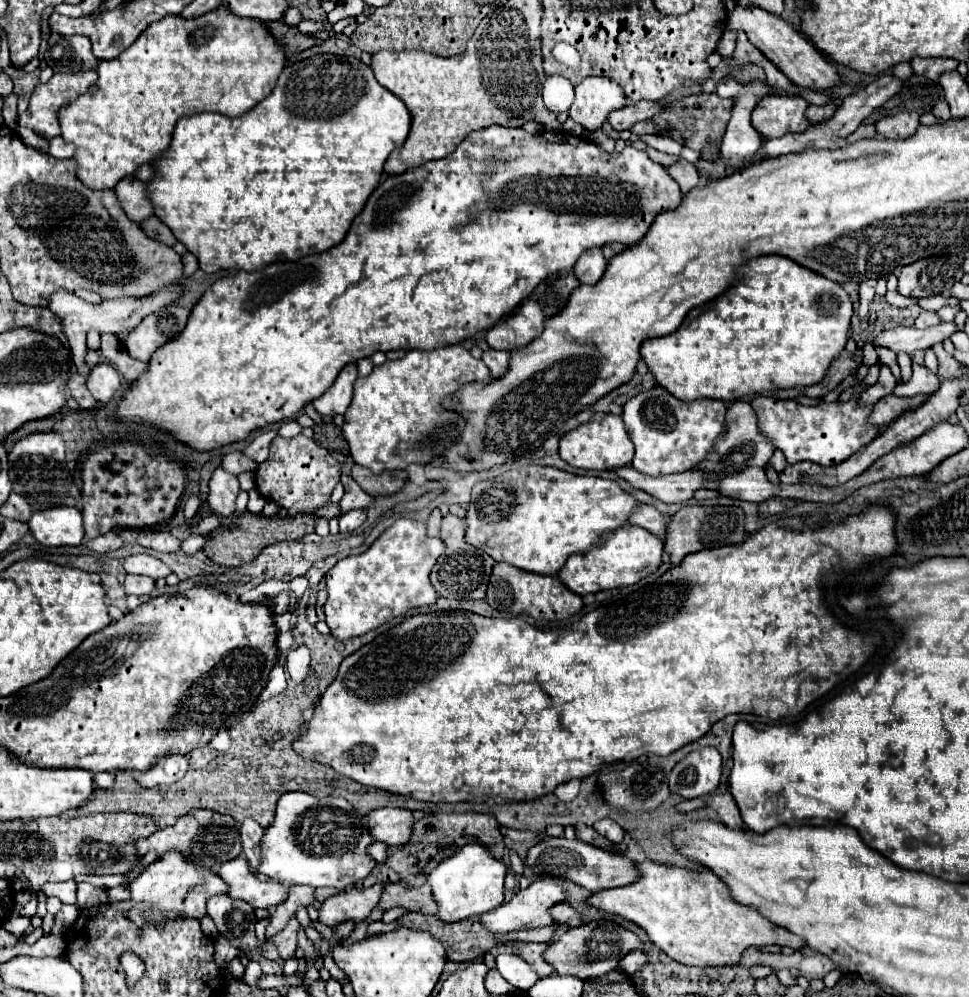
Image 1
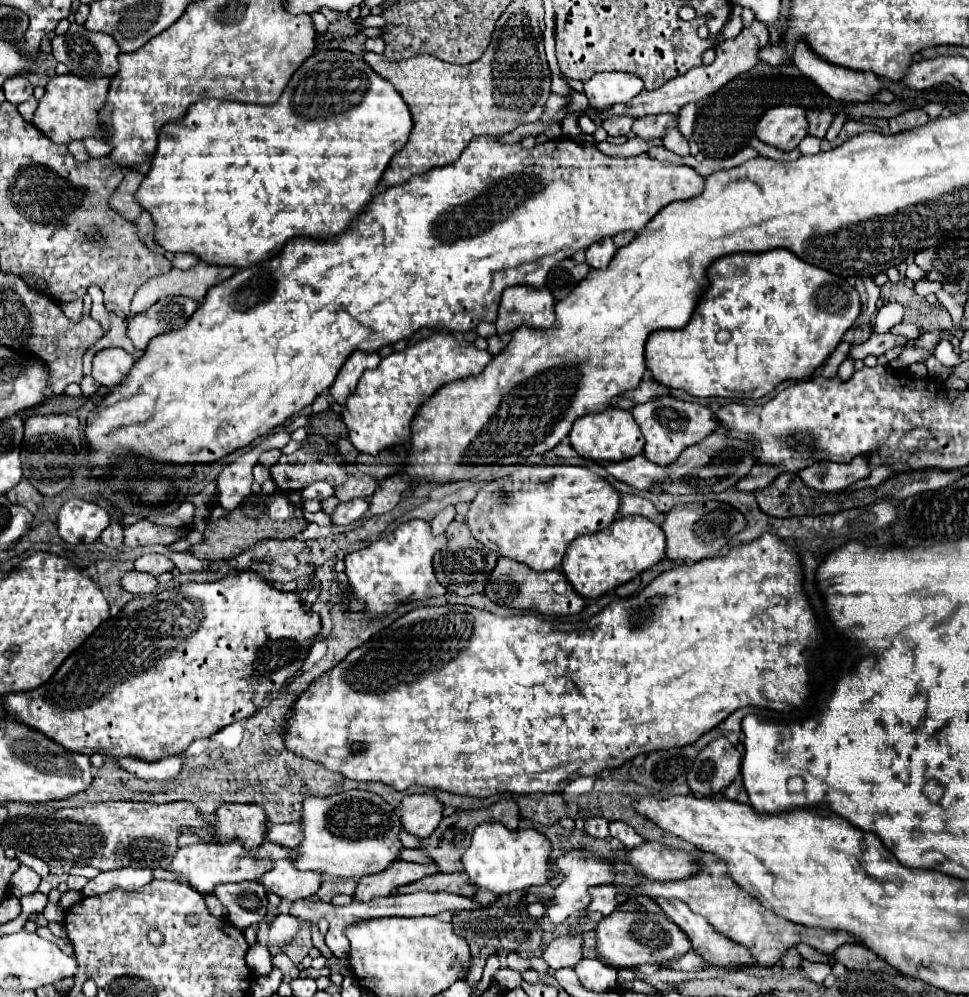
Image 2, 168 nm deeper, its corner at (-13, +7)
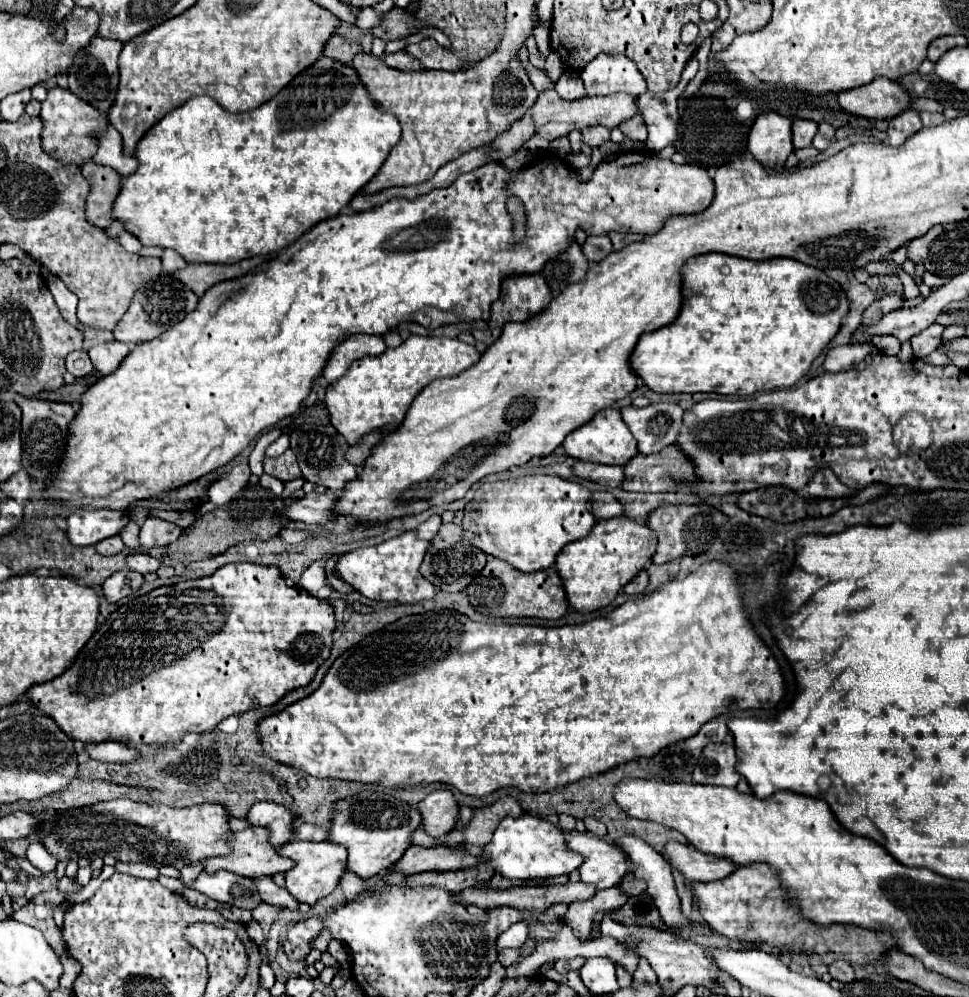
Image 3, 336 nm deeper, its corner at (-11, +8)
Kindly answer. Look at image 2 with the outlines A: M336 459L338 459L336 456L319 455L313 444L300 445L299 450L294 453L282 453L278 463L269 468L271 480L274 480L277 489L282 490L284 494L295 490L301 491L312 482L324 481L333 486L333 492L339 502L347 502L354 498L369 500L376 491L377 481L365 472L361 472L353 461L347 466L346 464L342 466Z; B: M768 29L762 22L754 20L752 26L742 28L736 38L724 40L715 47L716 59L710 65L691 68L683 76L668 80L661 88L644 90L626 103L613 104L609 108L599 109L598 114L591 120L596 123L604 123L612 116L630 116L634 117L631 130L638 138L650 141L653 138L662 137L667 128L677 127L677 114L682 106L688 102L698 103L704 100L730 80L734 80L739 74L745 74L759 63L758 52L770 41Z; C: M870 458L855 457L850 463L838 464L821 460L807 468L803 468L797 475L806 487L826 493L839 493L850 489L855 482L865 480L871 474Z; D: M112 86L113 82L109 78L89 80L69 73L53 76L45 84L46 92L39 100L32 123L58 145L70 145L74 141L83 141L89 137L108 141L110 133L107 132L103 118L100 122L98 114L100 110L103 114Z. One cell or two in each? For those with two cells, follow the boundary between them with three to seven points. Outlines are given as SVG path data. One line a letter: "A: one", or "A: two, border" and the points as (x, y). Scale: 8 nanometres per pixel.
A: two, border (347, 465), (345, 479), (333, 487)
B: two, border (676, 115), (669, 113), (646, 114), (634, 119)
C: one
D: one

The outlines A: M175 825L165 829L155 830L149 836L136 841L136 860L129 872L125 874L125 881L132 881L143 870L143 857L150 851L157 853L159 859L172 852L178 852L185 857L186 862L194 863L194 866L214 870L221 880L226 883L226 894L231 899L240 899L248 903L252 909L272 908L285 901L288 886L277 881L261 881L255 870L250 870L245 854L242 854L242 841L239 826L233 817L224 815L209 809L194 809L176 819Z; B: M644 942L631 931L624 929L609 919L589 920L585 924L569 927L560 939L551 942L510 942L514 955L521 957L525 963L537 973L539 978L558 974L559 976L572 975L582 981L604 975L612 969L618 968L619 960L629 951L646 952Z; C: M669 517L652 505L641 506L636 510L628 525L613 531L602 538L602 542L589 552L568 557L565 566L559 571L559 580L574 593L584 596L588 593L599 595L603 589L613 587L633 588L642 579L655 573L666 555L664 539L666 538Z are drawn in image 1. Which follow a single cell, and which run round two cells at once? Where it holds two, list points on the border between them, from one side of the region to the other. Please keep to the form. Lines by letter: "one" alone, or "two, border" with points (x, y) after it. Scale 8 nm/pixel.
A: two, border (241, 854), (223, 863), (217, 871)
B: two, border (548, 942), (543, 951), (543, 958), (556, 973)
C: two, border (628, 524), (632, 523), (642, 526), (663, 540)

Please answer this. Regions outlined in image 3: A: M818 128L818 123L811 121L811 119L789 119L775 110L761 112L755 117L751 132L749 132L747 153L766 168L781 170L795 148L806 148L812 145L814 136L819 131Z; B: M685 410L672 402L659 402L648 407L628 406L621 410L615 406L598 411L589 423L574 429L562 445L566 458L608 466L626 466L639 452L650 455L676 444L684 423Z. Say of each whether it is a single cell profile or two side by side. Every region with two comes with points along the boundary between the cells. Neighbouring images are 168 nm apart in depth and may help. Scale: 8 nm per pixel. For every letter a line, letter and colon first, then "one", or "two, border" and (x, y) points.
A: two, border (793, 118), (791, 122), (791, 139), (795, 147)
B: two, border (621, 410), (621, 419), (635, 439), (638, 452)

